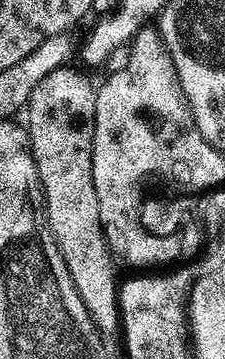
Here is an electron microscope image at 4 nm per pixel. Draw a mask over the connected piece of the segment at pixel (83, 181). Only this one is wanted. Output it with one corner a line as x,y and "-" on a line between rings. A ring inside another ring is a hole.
65,67
50,71
30,95
26,106
28,121
28,145
32,149
32,158
38,171
40,188
44,191
44,215
48,229
58,243
58,249
70,271
70,279
74,279
74,287
86,309
90,311
101,334
109,335
121,328
120,306
118,304
118,280
116,281
116,265
108,240
104,238
102,219
98,215
98,191
94,191
94,163
92,148
94,147
94,115
96,114
95,84
88,82
84,73
79,73
73,67

